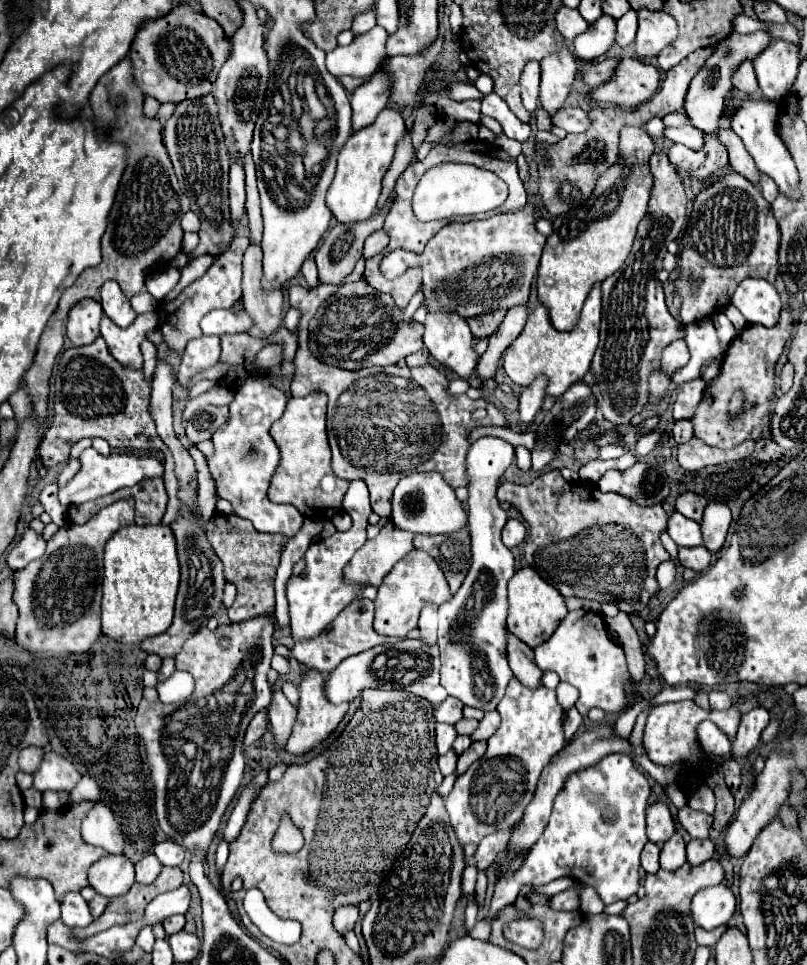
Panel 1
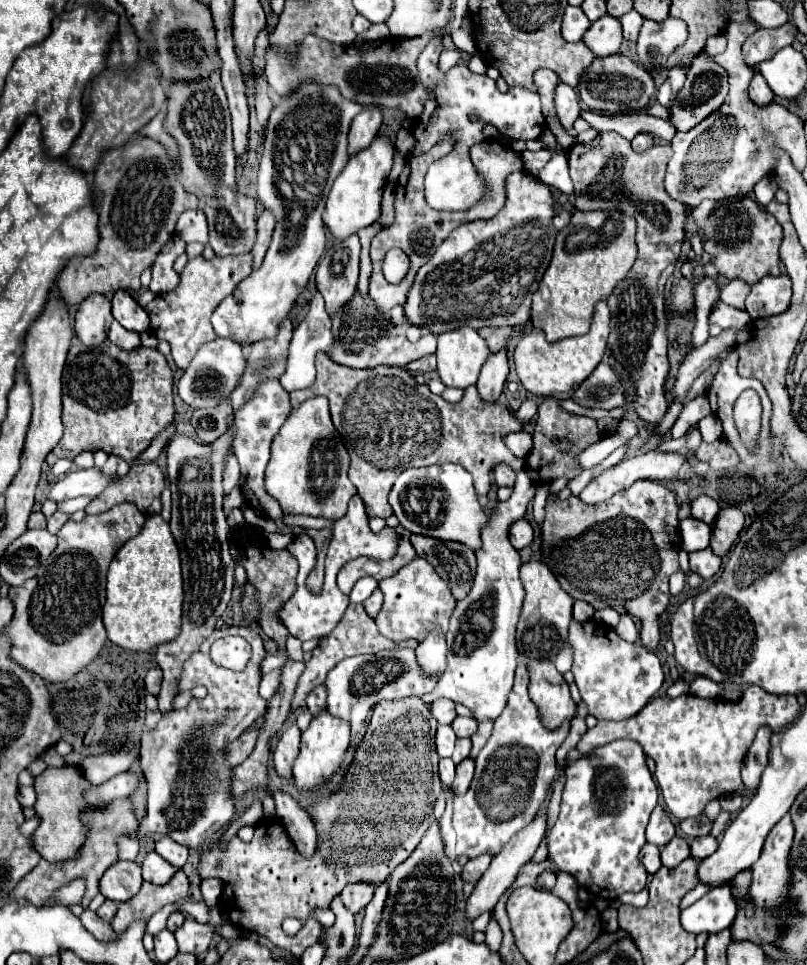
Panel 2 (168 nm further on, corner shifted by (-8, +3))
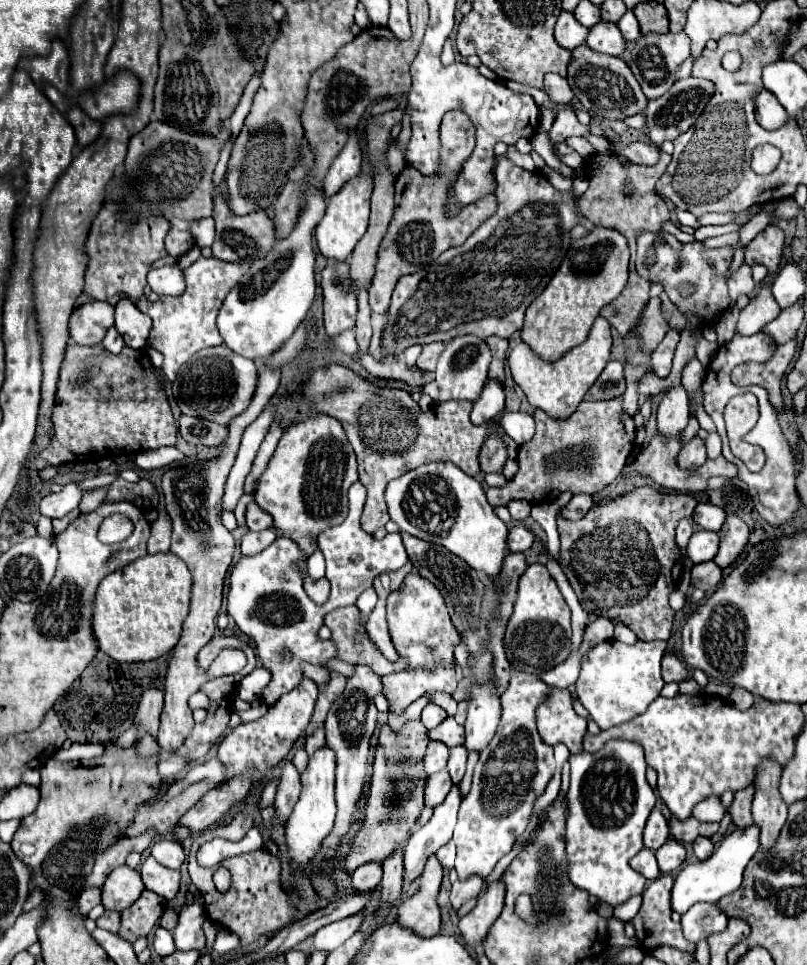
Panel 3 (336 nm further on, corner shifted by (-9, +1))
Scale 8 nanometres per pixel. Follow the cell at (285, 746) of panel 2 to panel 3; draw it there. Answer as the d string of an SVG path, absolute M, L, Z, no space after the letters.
M291 761L283 763L283 773L281 773L281 783L279 783L279 791L275 797L275 817L281 825L287 823L295 803L299 799L299 773L293 767Z

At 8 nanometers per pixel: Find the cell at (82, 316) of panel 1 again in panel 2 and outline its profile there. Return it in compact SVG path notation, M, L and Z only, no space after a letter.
M90 295L76 311L74 331L84 345L96 347L106 339L112 321L114 317L110 313L110 299L104 295Z

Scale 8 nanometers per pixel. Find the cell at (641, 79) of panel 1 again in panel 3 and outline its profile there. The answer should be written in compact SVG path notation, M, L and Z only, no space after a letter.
M579 45L573 49L573 57L567 69L567 83L573 89L575 97L581 101L581 105L589 113L599 115L599 117L625 119L625 117L641 113L647 107L647 97L643 95L627 63L619 57L595 53L587 45Z

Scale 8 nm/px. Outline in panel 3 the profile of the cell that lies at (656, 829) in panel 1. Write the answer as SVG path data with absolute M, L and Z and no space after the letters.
M653 809L649 819L647 819L647 825L645 825L645 831L643 831L643 845L651 851L657 851L669 837L669 825L667 825L667 819L661 815L659 809Z

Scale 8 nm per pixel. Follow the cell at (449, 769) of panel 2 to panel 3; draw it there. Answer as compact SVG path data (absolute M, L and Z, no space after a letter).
M445 771L431 775L425 783L425 807L437 807L441 801L445 801L451 787L453 783L449 783L449 775L445 775Z

